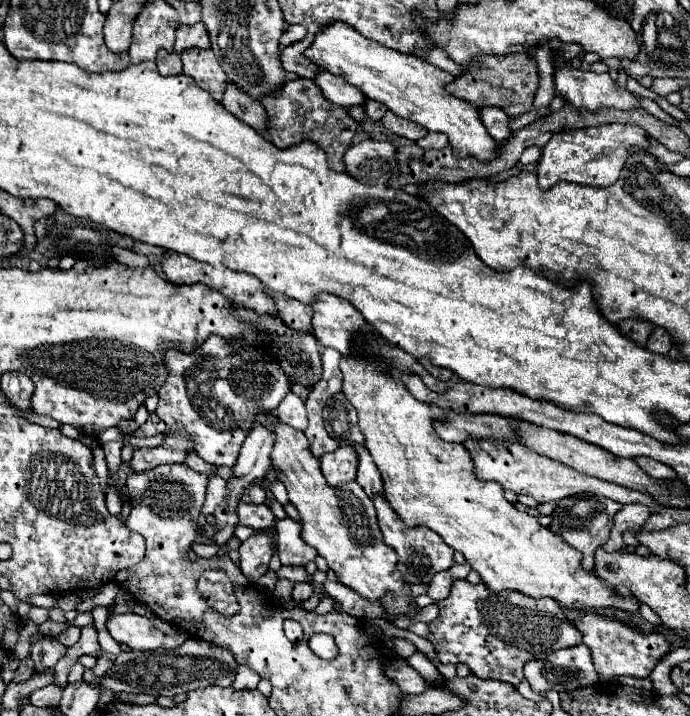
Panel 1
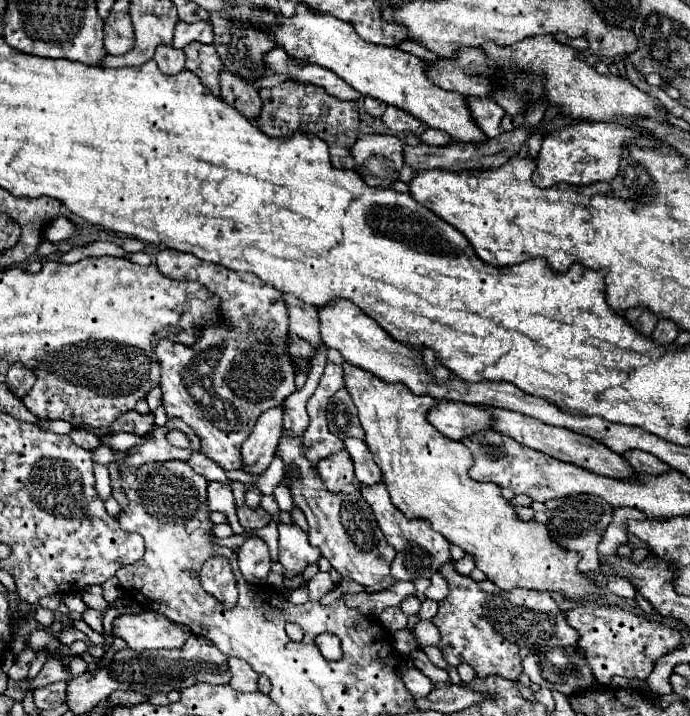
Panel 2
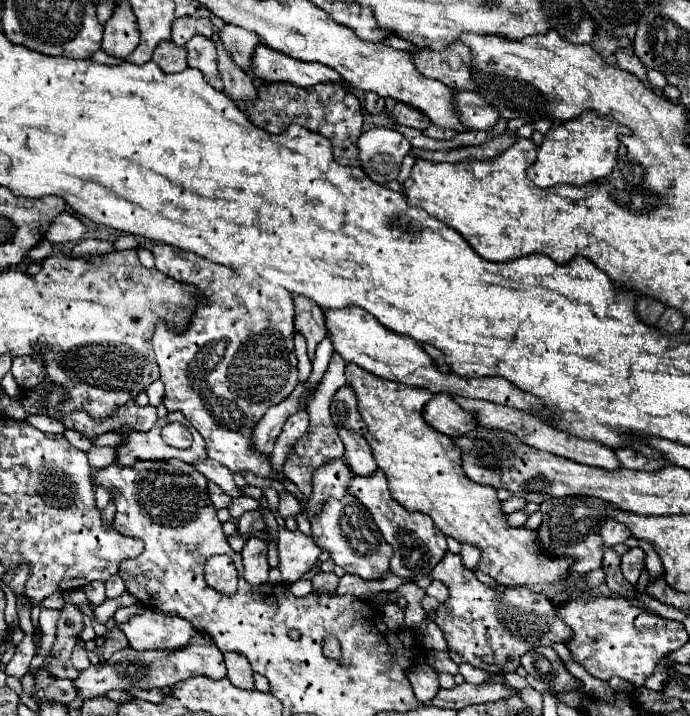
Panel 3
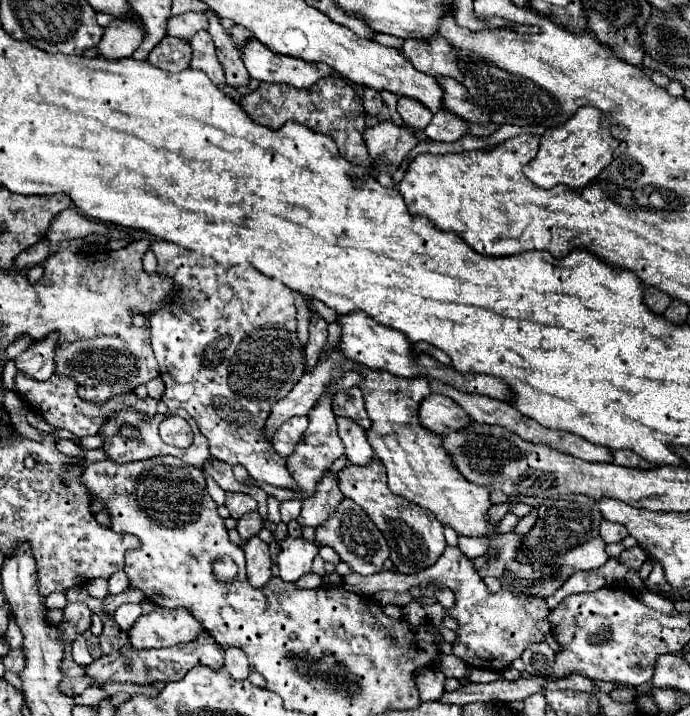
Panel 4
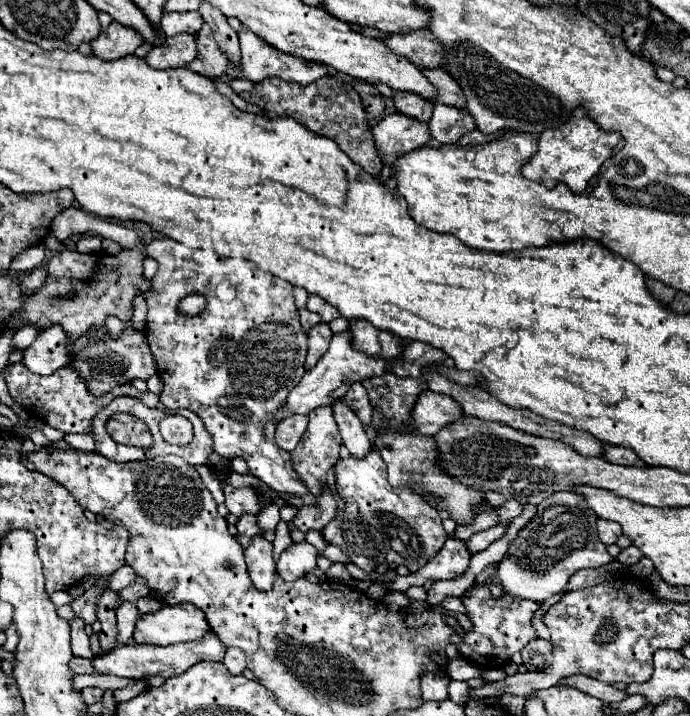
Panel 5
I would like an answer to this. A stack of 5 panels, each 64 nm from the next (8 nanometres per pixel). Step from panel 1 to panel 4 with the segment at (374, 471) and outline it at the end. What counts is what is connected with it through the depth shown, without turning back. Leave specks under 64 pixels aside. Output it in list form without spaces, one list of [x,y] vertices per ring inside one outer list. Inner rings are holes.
[[[338,416],[338,434],[346,446],[346,456],[352,464],[368,464],[374,458],[374,450],[366,440],[366,430],[358,428],[356,422]]]

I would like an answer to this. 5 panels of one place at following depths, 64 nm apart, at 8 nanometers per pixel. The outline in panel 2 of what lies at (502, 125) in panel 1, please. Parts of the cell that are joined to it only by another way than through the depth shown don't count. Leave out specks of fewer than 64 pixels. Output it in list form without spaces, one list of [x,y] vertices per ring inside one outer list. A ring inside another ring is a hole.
[[[468,96],[466,98],[466,104],[468,104],[468,110],[472,114],[472,120],[476,122],[476,126],[488,136],[488,138],[496,138],[500,136],[502,128],[500,128],[500,120],[504,116],[504,110],[494,104],[492,100],[488,98],[476,98],[476,96]]]

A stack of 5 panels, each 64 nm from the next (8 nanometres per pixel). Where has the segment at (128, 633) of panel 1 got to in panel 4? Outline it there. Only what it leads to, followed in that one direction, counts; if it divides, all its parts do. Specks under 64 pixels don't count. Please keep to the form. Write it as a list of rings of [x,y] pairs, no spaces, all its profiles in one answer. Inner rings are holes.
[[[156,608],[152,614],[142,614],[134,622],[130,630],[130,644],[134,648],[168,648],[182,642],[192,642],[200,632],[204,632],[204,626],[186,608]]]

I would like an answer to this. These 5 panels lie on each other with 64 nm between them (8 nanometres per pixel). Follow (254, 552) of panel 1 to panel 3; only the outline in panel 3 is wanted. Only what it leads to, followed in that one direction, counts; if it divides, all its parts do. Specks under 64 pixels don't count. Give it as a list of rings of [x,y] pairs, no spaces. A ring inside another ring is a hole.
[[[252,536],[246,540],[244,548],[242,548],[242,556],[244,556],[244,578],[250,584],[266,584],[268,582],[268,560],[266,560],[266,552],[268,546],[264,540]]]

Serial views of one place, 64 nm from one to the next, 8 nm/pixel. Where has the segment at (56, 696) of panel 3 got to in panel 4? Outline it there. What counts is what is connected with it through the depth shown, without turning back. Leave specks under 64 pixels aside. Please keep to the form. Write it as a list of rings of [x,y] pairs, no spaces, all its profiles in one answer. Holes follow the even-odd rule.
[[[80,676],[80,678],[62,678],[60,682],[60,690],[68,696],[80,696],[88,686],[92,686],[92,680],[88,680],[88,676]]]

